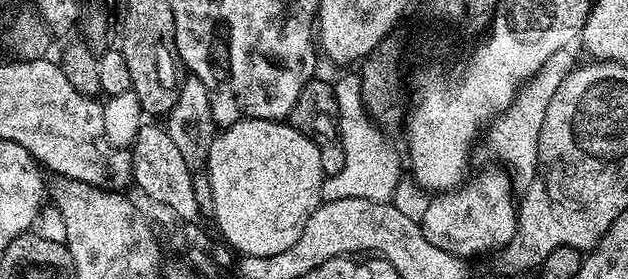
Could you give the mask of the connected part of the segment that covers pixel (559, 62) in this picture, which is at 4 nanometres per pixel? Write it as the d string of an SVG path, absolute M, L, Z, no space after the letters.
M565 47L549 56L539 73L521 87L508 109L496 121L489 124L484 135L486 146L501 157L506 162L502 163L511 171L514 191L525 191L537 175L539 133L543 128L547 105L550 104L556 89L577 65L577 59L571 51L570 47Z

